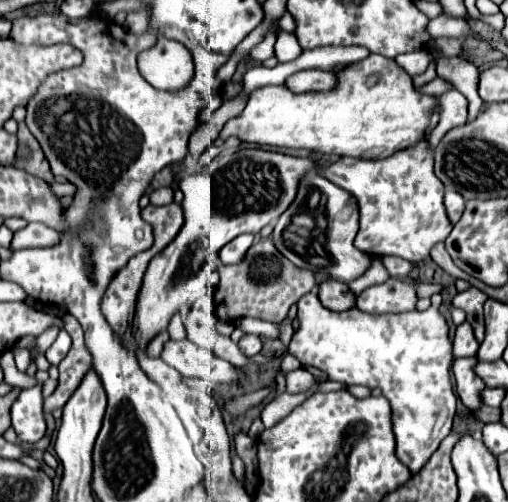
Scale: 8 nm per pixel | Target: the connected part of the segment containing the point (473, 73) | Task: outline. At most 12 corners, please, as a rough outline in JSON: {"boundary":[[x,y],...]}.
{"boundary":[[458,57],[438,61],[438,77],[462,91],[468,121],[478,117],[478,67]]}

